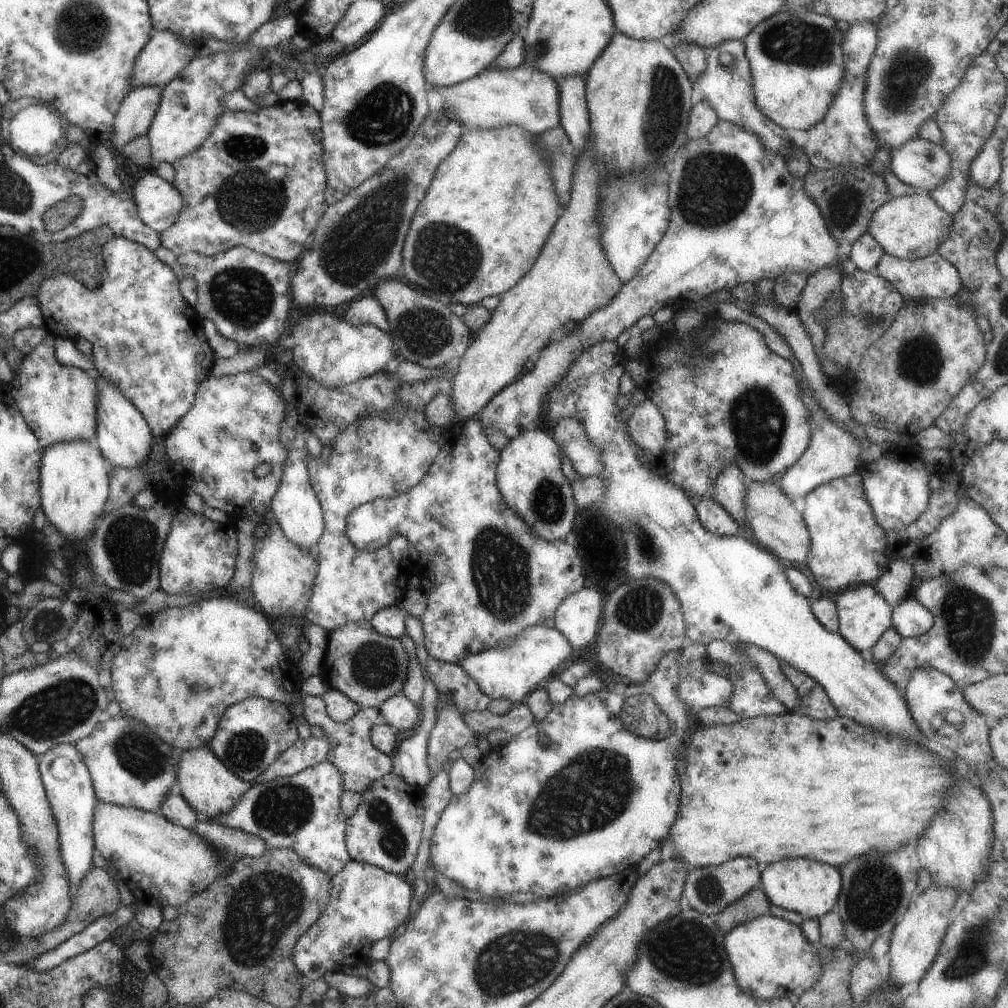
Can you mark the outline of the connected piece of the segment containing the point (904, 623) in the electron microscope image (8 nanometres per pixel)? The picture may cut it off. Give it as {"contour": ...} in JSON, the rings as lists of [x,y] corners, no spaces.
{"contour":[[[911,596],[894,607],[893,626],[902,639],[917,638],[932,628],[934,616]]]}

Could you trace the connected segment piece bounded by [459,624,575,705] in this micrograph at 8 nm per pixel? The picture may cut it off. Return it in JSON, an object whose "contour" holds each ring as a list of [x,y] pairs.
{"contour":[[[543,624],[524,628],[512,646],[508,648],[488,648],[484,652],[478,652],[460,660],[459,666],[478,684],[478,688],[490,696],[490,699],[510,700],[513,705],[524,702],[527,697],[542,680],[555,673],[554,670],[570,660],[575,654],[570,642],[558,632],[558,630],[546,628]]]}

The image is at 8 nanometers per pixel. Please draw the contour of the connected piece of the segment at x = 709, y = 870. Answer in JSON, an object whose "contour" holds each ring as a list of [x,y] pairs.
{"contour":[[[737,857],[720,865],[693,869],[688,872],[684,880],[684,891],[681,898],[685,899],[692,908],[696,908],[698,912],[707,916],[718,915],[724,908],[759,887],[762,869],[763,867],[747,857]]]}

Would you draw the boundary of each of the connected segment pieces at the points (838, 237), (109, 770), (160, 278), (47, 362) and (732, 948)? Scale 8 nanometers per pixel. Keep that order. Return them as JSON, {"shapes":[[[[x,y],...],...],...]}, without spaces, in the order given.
{"shapes":[[[[834,166],[826,170],[812,167],[803,179],[806,194],[818,206],[830,236],[839,245],[856,243],[867,233],[870,218],[878,208],[888,202],[888,188],[884,178],[871,172],[869,168],[854,166]]],[[[120,712],[112,718],[107,716],[96,724],[96,728],[90,732],[89,736],[74,746],[90,772],[96,799],[104,800],[105,803],[158,813],[160,806],[166,802],[168,794],[177,791],[177,768],[175,764],[179,762],[184,750],[166,744],[146,722],[142,722],[138,718],[132,718],[124,712]]],[[[115,236],[104,244],[102,254],[107,269],[102,284],[100,284],[96,290],[88,290],[86,284],[82,285],[80,280],[76,281],[76,278],[70,277],[64,272],[54,272],[52,276],[48,276],[48,278],[40,284],[37,299],[39,300],[42,318],[44,318],[42,328],[48,329],[48,332],[55,337],[69,339],[74,342],[77,339],[90,342],[93,347],[95,360],[94,373],[97,373],[99,376],[104,376],[106,380],[110,380],[120,388],[120,392],[136,406],[136,409],[142,414],[144,420],[146,420],[146,424],[148,424],[148,428],[150,428],[151,437],[159,442],[170,433],[170,430],[174,429],[174,426],[186,415],[186,412],[189,412],[190,408],[192,408],[200,384],[210,375],[210,370],[212,370],[212,366],[214,366],[214,350],[212,350],[212,346],[208,343],[208,338],[206,338],[202,331],[203,319],[199,316],[198,312],[186,302],[180,293],[179,281],[178,278],[176,278],[176,274],[174,274],[174,270],[164,264],[162,260],[159,260],[155,252],[151,252],[148,248],[144,248],[144,246],[136,242]]],[[[42,342],[24,357],[14,374],[12,396],[28,427],[43,448],[54,442],[86,440],[96,434],[96,400],[98,386],[93,373],[76,366],[60,364],[55,348]]],[[[772,914],[738,924],[726,936],[724,949],[732,964],[736,984],[742,992],[748,992],[760,1000],[785,994],[800,995],[812,988],[822,974],[816,947],[804,938],[799,926]]]]}

